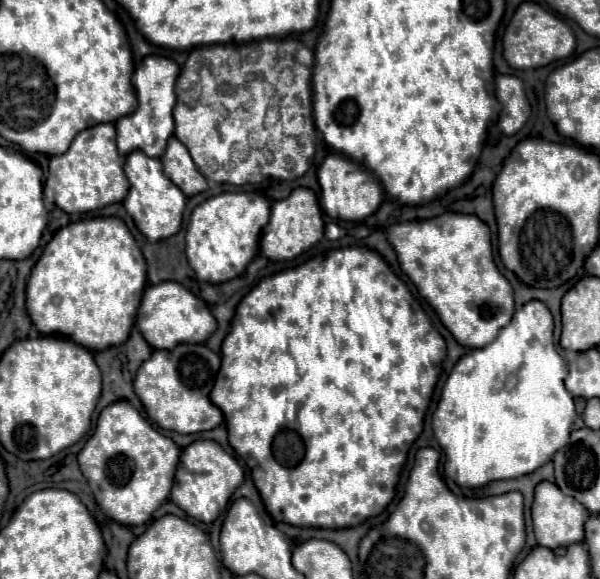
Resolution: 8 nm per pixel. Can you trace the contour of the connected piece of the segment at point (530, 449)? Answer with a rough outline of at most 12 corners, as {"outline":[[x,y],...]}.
{"outline":[[527,302],[453,366],[445,476],[479,488],[567,446],[553,316]]}

